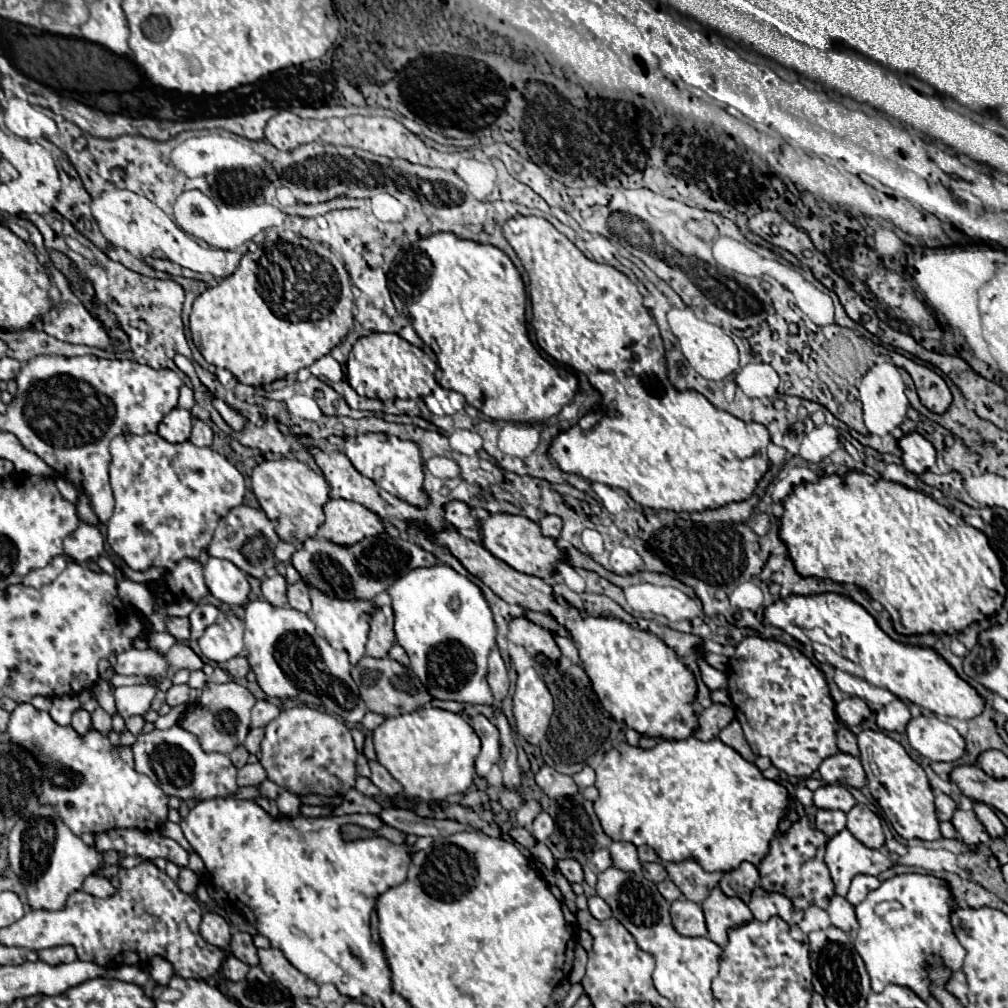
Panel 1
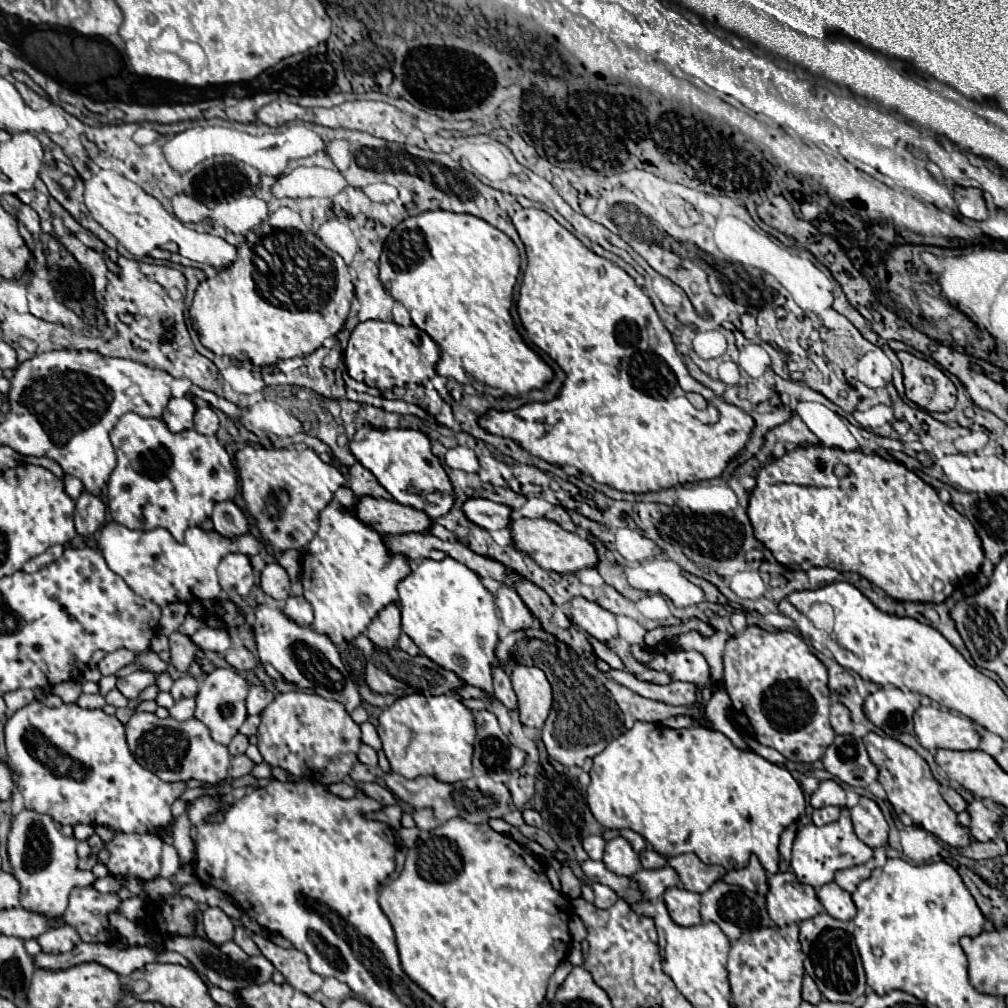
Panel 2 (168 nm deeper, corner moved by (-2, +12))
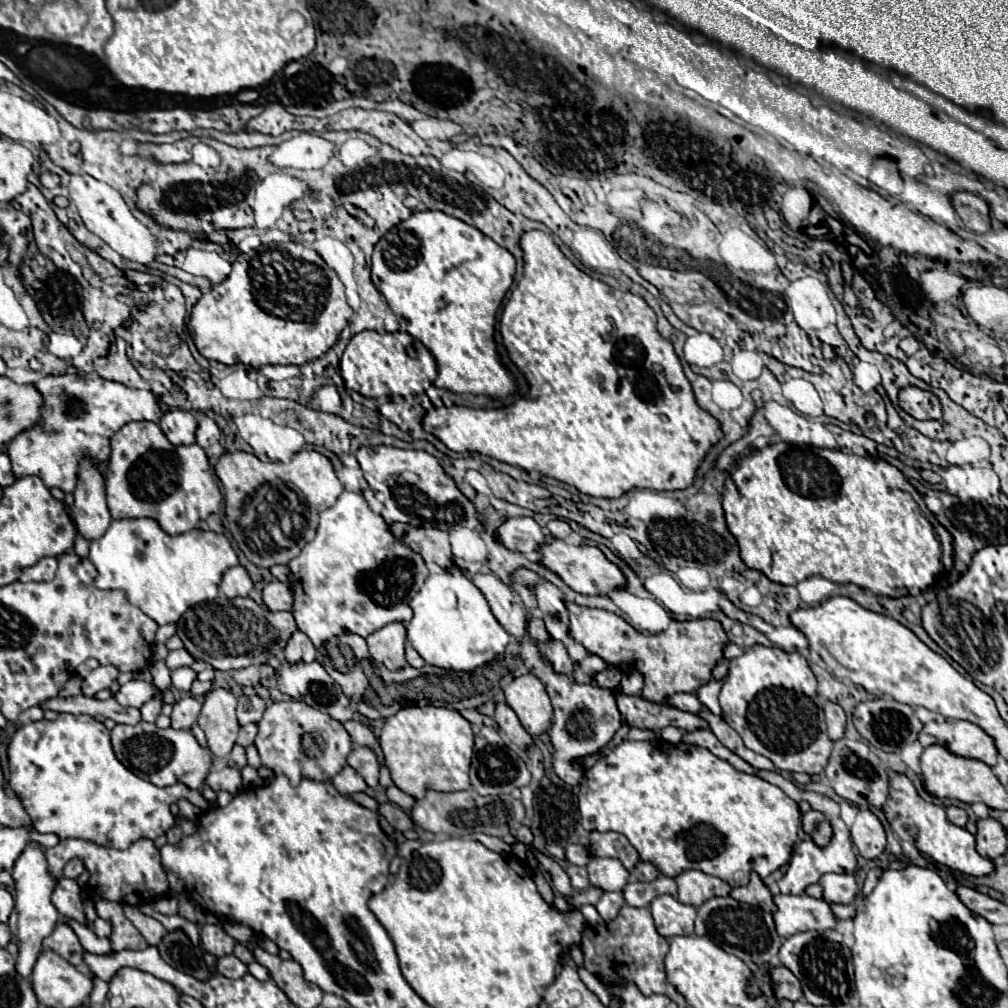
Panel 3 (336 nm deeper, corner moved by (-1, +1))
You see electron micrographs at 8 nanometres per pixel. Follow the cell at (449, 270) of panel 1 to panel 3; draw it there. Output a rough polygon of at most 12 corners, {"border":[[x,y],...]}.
{"border":[[441,211],[373,249],[435,387],[505,397],[495,313],[515,257]]}

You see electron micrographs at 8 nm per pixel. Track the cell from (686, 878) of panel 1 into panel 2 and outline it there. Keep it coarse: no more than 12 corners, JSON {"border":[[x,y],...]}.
{"border":[[696,854],[668,858],[686,890],[706,892],[722,880],[722,866],[704,864]]}

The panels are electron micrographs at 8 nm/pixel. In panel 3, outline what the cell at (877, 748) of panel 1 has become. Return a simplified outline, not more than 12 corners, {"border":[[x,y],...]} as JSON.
{"border":[[891,773],[883,805],[891,829],[937,863],[993,875],[975,837]]}

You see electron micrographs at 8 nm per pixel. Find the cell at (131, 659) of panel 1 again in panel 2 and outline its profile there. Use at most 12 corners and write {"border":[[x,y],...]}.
{"border":[[120,648],[100,660],[102,676],[132,664],[136,652]]}

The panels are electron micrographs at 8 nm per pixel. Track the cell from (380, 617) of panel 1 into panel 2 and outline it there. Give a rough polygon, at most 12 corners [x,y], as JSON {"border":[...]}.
{"border":[[388,604],[366,634],[378,648],[394,648],[400,608]]}

